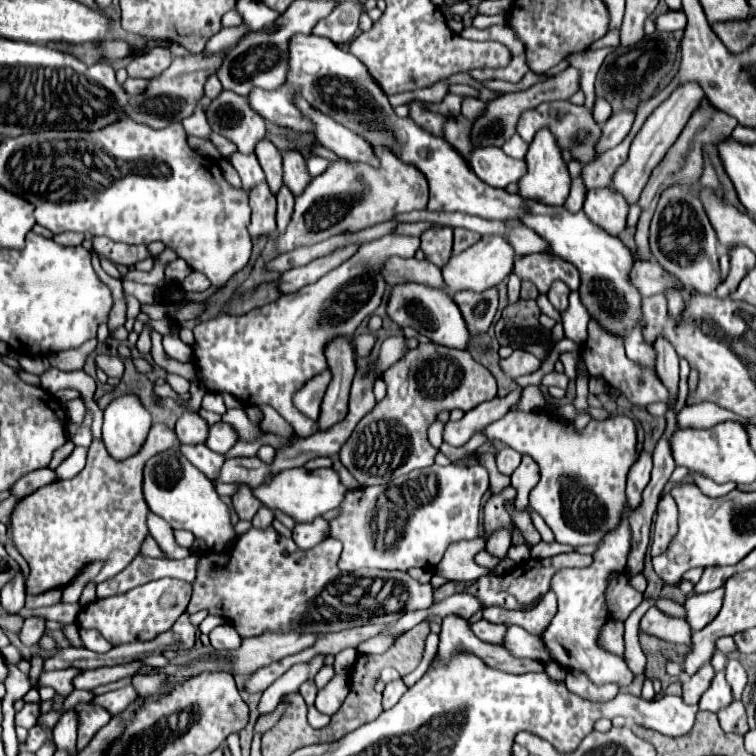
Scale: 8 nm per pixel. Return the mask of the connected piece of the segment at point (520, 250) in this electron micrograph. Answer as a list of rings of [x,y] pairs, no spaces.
[[[518,228],[512,234],[512,246],[516,248],[518,256],[530,252],[550,252],[550,244],[530,228]]]

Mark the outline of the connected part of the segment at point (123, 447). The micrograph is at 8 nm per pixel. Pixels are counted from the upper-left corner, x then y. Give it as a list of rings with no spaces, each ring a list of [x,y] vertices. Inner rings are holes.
[[[134,394],[114,398],[104,410],[102,440],[112,458],[124,460],[140,450],[152,424],[150,412]]]

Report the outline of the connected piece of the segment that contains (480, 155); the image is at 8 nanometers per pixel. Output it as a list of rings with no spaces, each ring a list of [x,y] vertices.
[[[476,148],[468,156],[468,164],[482,182],[494,188],[504,188],[510,182],[518,182],[524,174],[524,160],[514,160],[500,148]]]

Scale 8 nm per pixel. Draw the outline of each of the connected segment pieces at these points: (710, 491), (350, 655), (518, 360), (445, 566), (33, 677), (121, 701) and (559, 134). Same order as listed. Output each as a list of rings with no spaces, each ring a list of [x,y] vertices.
[[[692,474],[694,476],[694,482],[698,484],[698,488],[706,494],[706,496],[724,496],[724,494],[728,494],[730,490],[734,490],[736,488],[736,484],[734,486],[722,486],[722,484],[718,484],[718,482],[714,482],[712,478],[708,478],[708,476],[702,476],[702,474]]]
[[[346,648],[340,654],[336,654],[336,662],[334,662],[336,674],[338,672],[348,672],[354,666],[352,662],[356,662],[356,656],[358,656],[358,652],[354,648]]]
[[[522,348],[520,350],[514,350],[510,358],[502,360],[502,370],[512,376],[512,378],[518,378],[518,376],[524,376],[526,372],[536,372],[540,368],[540,360],[536,360],[536,356],[532,356],[530,352],[524,352]]]
[[[480,534],[480,538],[476,540],[464,540],[452,544],[434,572],[444,576],[446,580],[462,580],[462,582],[474,582],[486,572],[492,574],[488,568],[474,562],[474,556],[486,548],[486,542],[485,535]]]
[[[36,654],[30,659],[30,665],[30,684],[32,684],[32,688],[38,688],[38,674],[42,673],[43,659],[39,654]]]
[[[126,686],[126,688],[120,688],[120,690],[114,690],[114,692],[106,692],[102,696],[96,696],[92,700],[92,704],[96,706],[102,706],[104,710],[112,712],[112,716],[120,714],[132,700],[136,700],[136,692],[132,692],[132,686]]]
[[[560,100],[560,102],[552,102],[552,104],[540,104],[538,108],[524,112],[524,116],[520,120],[520,126],[518,126],[518,134],[526,144],[530,144],[534,140],[534,134],[542,128],[550,130],[554,134],[560,150],[568,150],[572,154],[572,160],[578,160],[582,166],[586,166],[586,164],[590,164],[598,158],[596,144],[600,142],[602,126],[594,120],[590,108],[576,106],[568,100]]]

